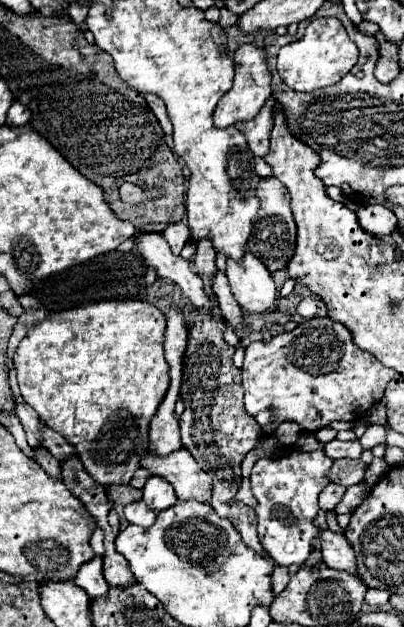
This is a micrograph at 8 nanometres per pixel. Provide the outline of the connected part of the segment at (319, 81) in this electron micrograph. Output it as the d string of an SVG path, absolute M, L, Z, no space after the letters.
M333 17L313 19L307 25L305 35L299 41L293 41L279 49L277 71L291 89L315 91L319 87L337 83L345 73L351 71L351 67L357 63L358 57L357 45L347 37L347 31L339 19L333 19Z

